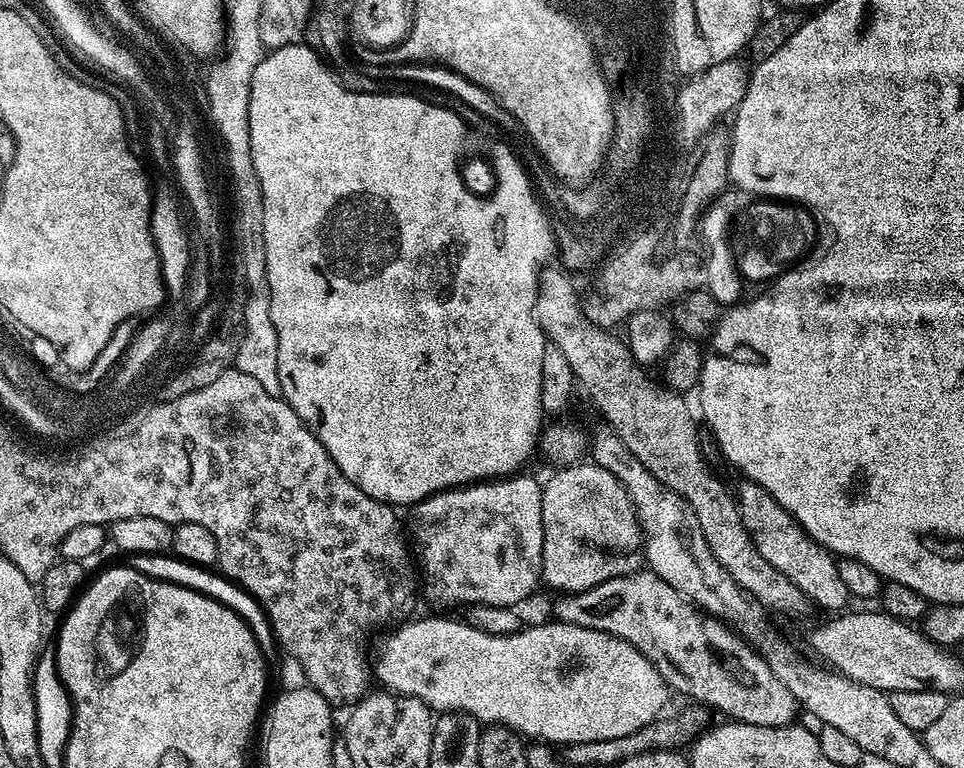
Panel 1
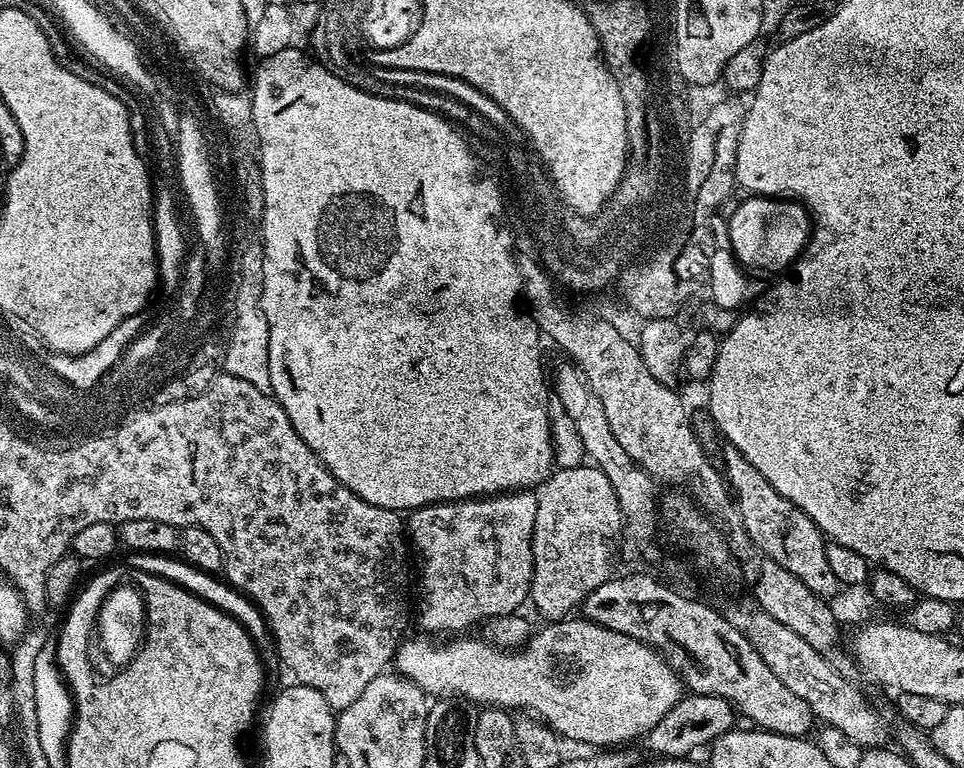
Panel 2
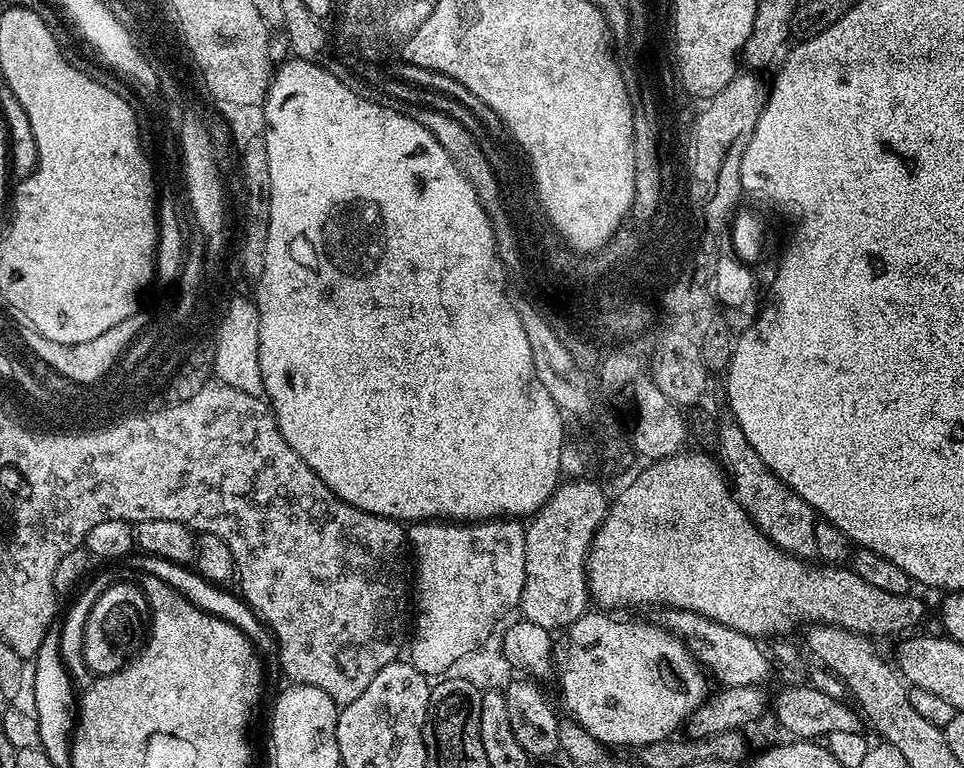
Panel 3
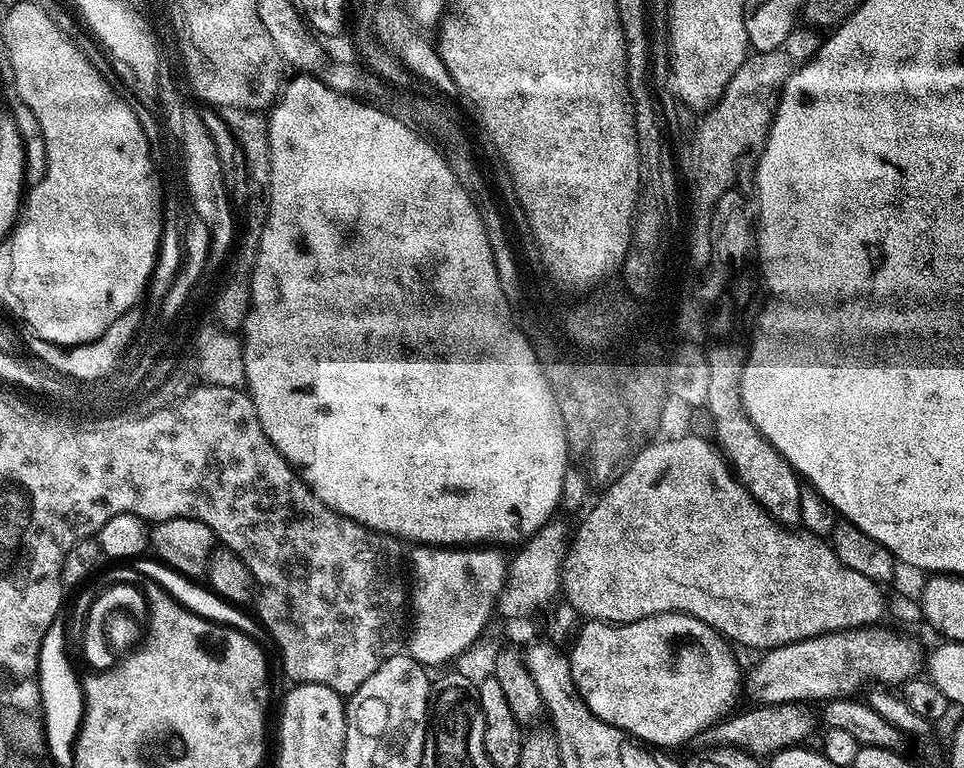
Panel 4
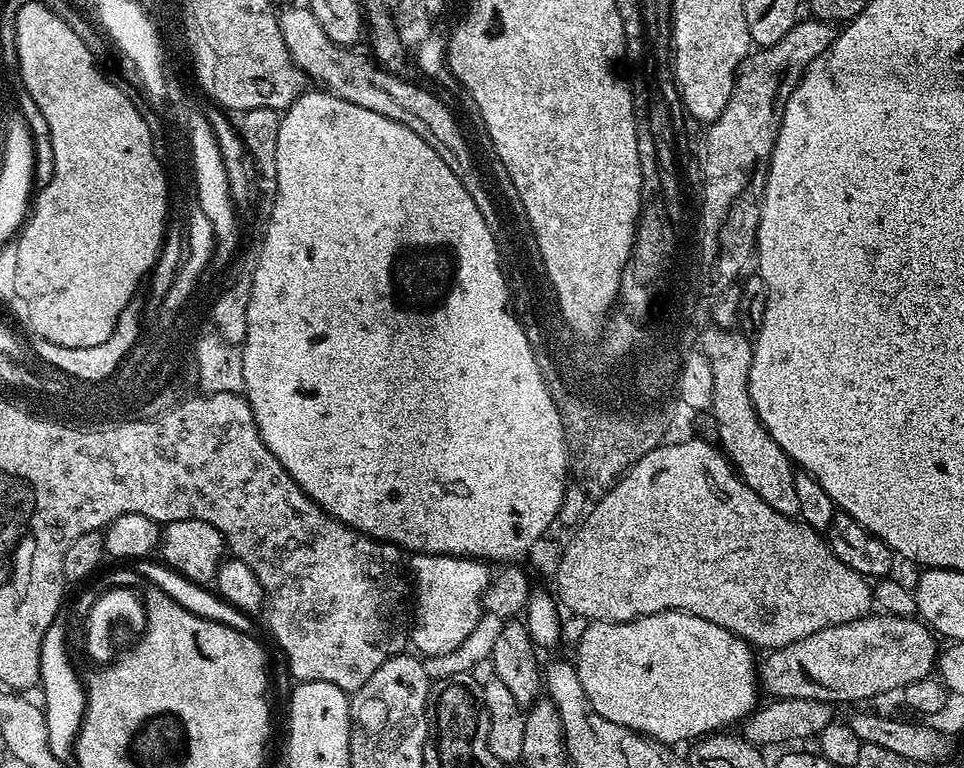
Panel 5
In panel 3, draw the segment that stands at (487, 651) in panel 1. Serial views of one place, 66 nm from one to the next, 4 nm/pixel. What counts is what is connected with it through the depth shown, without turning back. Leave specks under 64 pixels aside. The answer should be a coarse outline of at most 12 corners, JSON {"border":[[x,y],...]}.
{"border":[[589,610],[554,676],[606,746],[669,739],[709,695],[659,623]]}

